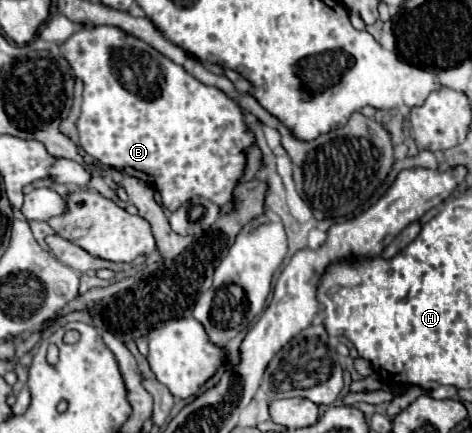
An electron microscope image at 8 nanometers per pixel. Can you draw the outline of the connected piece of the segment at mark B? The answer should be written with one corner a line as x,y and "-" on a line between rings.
83,26
59,46
59,54
83,82
81,114
75,124
87,154
159,190
163,206
171,212
193,196
209,198
221,210
231,208
233,188
245,168
245,150
255,142
235,100
223,90
195,80
183,66
115,26

